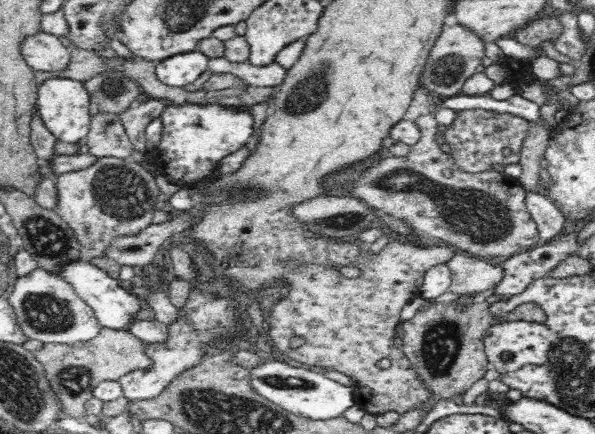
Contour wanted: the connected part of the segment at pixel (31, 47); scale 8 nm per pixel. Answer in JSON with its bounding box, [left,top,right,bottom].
[21,31,71,77]

